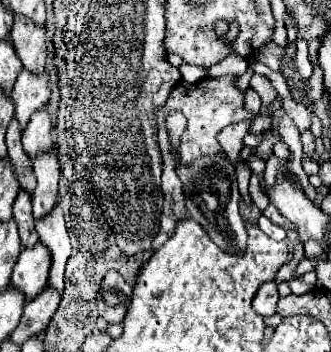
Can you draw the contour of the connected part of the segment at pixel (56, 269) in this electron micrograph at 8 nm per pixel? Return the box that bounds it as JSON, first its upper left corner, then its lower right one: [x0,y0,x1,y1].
[35,205,71,291]

